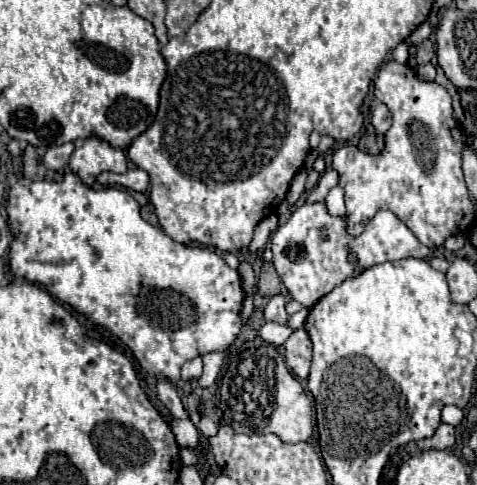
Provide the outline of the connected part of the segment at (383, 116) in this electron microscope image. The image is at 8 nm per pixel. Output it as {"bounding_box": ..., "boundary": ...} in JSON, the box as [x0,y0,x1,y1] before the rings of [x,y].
{"bounding_box":[372,103,392,135],"boundary":[[[374,103],[374,107],[372,107],[372,125],[374,125],[376,133],[384,135],[390,129],[390,123],[392,123],[390,111],[382,103]]]}

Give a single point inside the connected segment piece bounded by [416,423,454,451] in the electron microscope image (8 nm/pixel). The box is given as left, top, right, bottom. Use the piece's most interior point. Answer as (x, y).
(444, 437)

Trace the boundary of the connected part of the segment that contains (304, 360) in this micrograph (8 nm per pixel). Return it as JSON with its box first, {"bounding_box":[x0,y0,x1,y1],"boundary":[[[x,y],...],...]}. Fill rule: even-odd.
{"bounding_box":[284,329,312,381],"boundary":[[[304,329],[294,331],[284,343],[286,365],[302,381],[308,377],[308,369],[310,369],[310,359],[312,359],[312,347],[310,345],[312,345],[310,337]]]}

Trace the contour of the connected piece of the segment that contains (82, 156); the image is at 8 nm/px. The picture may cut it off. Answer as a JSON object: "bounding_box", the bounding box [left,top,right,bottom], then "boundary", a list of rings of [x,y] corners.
{"bounding_box":[70,137,128,185],"boundary":[[[88,137],[76,145],[74,153],[70,155],[70,169],[86,185],[92,185],[96,181],[96,175],[102,171],[124,173],[128,169],[126,153],[118,147],[112,147],[100,137]]]}

